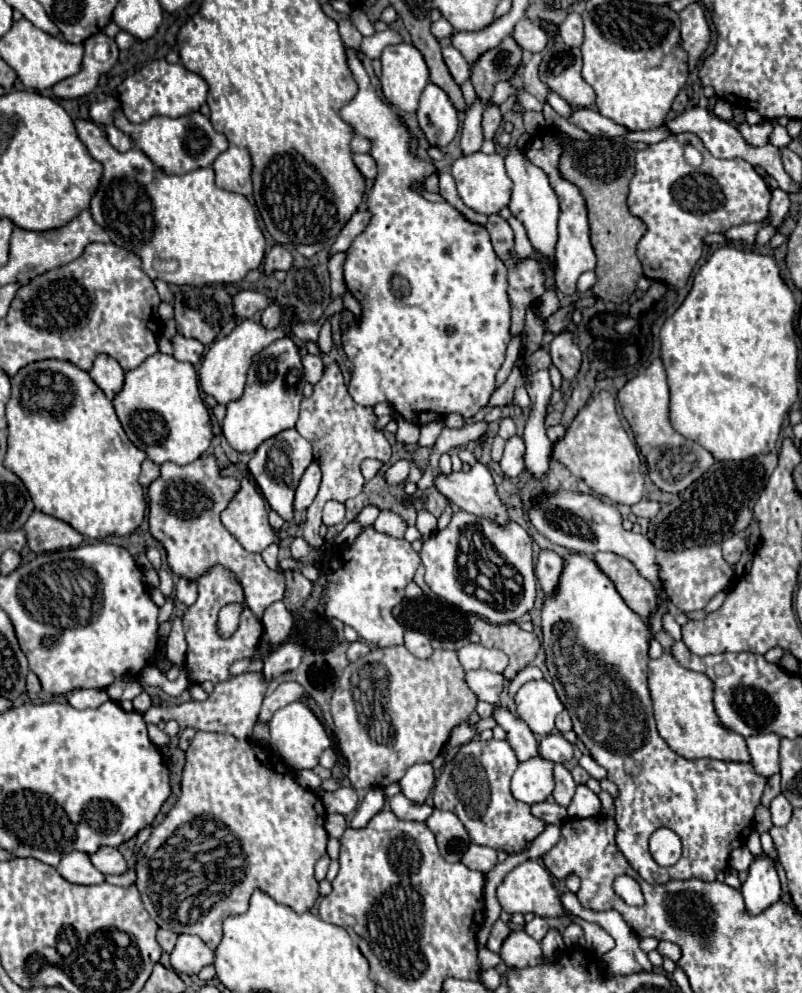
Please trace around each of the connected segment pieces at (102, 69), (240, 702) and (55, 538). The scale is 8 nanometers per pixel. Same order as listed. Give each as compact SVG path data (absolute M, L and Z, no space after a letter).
M94 34L92 38L88 38L84 42L84 50L86 50L86 60L82 62L82 70L62 82L58 82L52 90L58 98L78 98L84 96L88 92L92 92L97 87L100 76L108 73L114 66L114 56L110 54L110 58L106 62L98 62L92 56L92 48L98 42L108 42L104 34Z
M258 672L240 674L240 676L234 676L232 680L216 684L214 692L204 702L190 700L180 706L176 706L176 704L170 704L166 708L152 706L142 716L144 716L146 724L158 724L160 720L164 720L164 722L176 720L180 724L180 728L194 728L194 730L204 730L204 732L226 732L240 740L250 740L252 728L258 722L256 716L260 712L260 704L264 700L266 688L268 688L268 684L264 682L264 678Z
M40 510L32 512L32 516L24 524L24 532L30 550L36 554L54 552L60 548L76 548L84 542L84 536L72 526Z

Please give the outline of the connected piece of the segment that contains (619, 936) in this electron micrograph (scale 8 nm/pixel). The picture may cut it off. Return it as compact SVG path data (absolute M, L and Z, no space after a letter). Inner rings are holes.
M572 892L560 894L560 904L566 912L570 912L582 920L596 922L616 940L616 948L602 956L608 976L634 974L634 972L642 972L642 970L652 972L652 964L650 964L646 952L640 948L640 938L636 936L636 932L632 932L632 928L624 922L624 918L616 910L606 910L606 912L586 910L580 906L578 898Z

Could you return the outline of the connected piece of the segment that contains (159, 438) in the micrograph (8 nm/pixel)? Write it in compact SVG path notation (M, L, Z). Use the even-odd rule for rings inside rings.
M156 352L138 368L128 370L124 386L112 402L126 436L156 464L168 460L174 464L190 464L212 442L210 412L200 396L198 374L192 364L178 362L174 356ZM162 420L166 426L162 426Z

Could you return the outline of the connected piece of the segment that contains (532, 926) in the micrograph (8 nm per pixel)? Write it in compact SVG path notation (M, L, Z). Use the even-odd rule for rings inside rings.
M536 916L532 922L526 922L524 930L526 930L534 940L538 940L538 942L540 942L540 940L546 936L546 932L548 932L548 924L546 924L546 920L544 920L544 918Z

